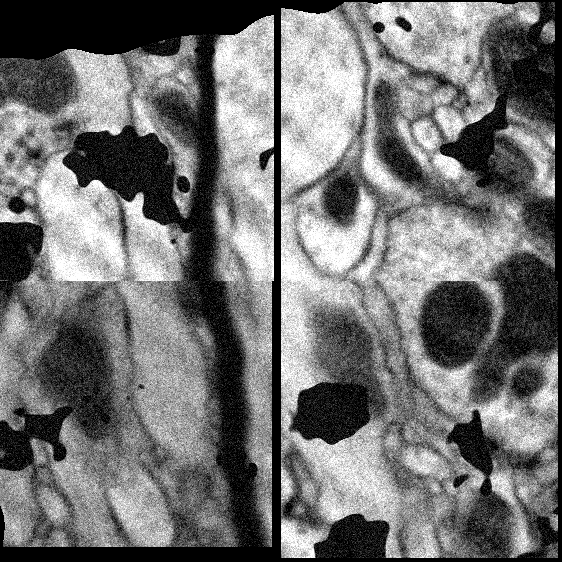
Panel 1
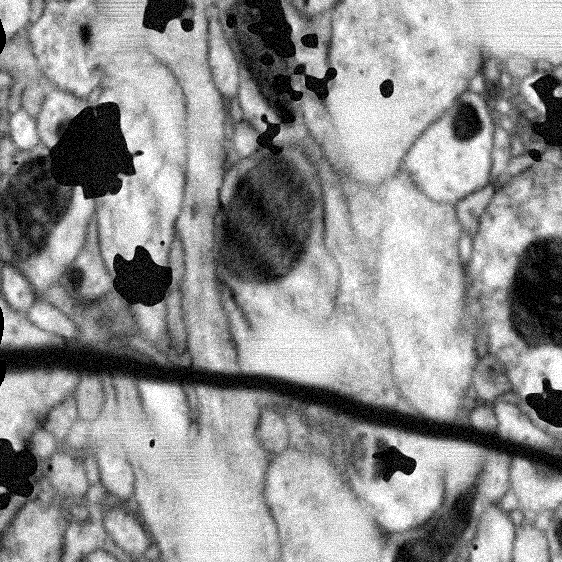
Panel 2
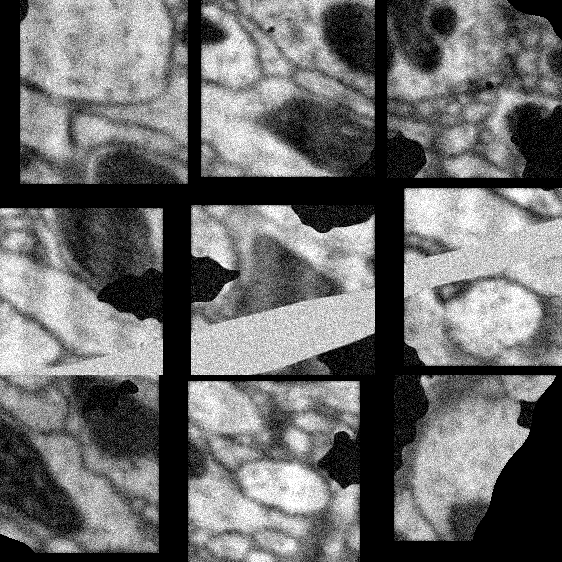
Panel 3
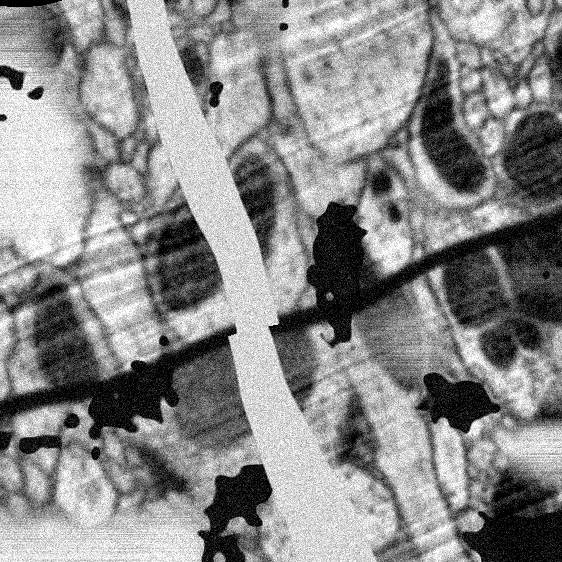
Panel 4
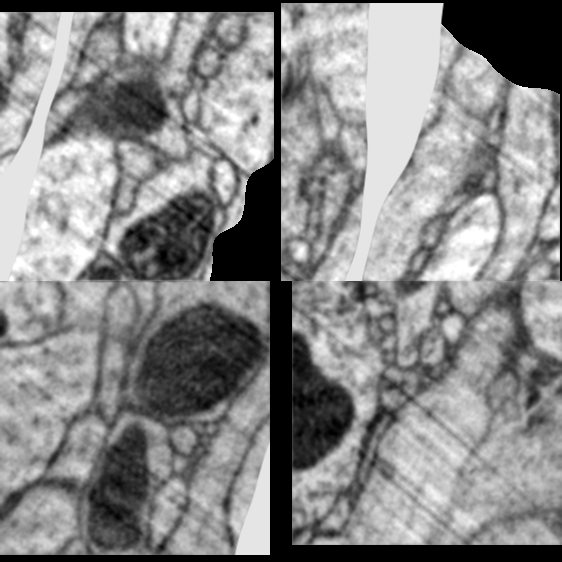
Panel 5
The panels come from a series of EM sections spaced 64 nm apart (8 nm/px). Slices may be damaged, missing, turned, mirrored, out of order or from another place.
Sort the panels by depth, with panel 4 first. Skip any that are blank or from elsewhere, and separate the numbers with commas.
4, 3, 1, 5, 2

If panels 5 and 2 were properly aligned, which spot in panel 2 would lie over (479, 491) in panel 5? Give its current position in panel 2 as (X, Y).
(356, 330)

